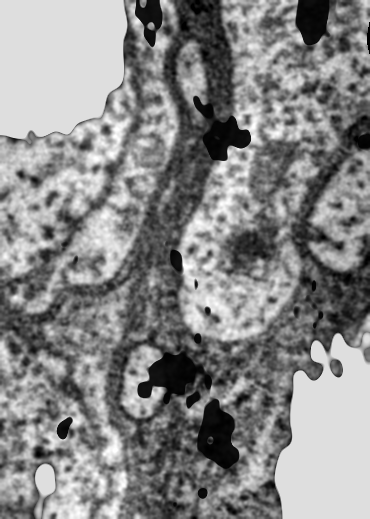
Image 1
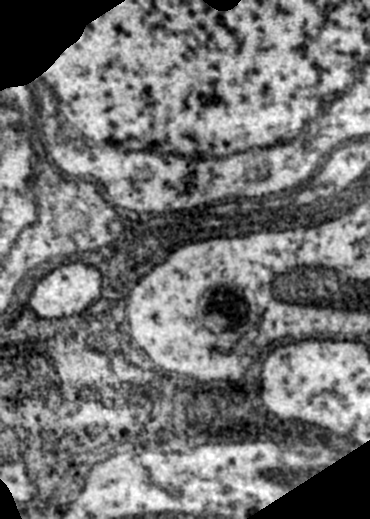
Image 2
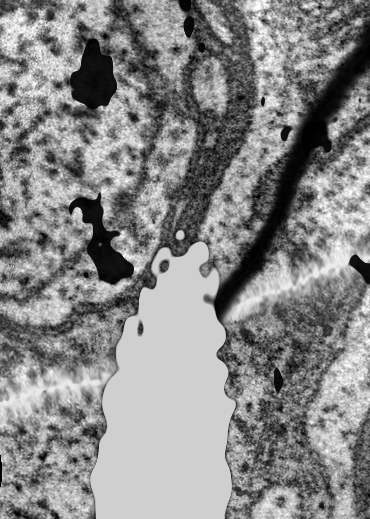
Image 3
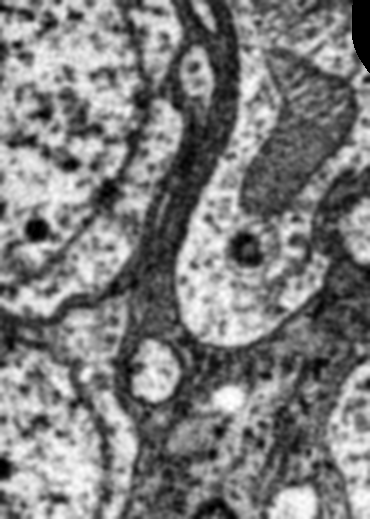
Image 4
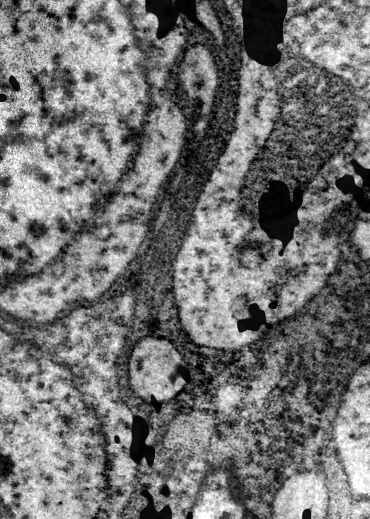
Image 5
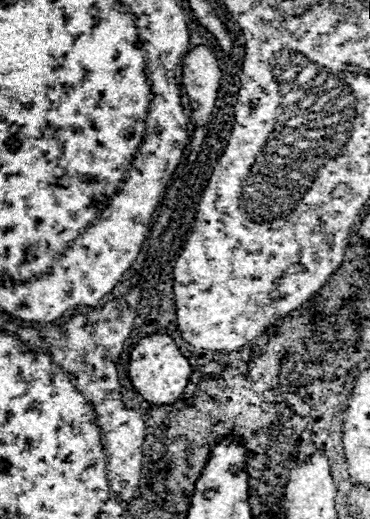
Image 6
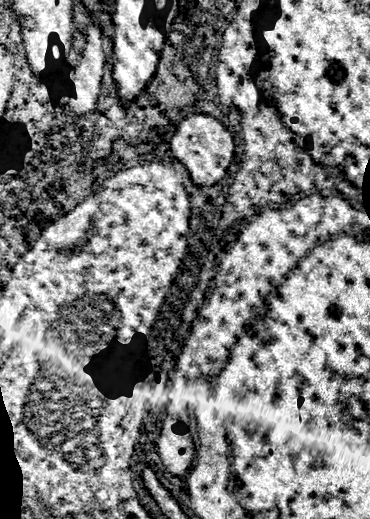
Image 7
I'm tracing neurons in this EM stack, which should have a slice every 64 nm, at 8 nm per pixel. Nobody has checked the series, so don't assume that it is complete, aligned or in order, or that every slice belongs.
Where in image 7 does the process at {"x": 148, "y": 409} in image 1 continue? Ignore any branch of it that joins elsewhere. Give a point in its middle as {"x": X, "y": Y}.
{"x": 205, "y": 147}

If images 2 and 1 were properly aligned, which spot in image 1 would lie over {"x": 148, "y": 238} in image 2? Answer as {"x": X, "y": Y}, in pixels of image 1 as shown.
{"x": 147, "y": 279}

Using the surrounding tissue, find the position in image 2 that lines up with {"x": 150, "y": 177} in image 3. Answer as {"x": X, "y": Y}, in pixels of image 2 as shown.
{"x": 238, "y": 164}

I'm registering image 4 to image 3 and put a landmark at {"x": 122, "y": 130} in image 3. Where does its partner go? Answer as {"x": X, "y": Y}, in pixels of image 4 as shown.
{"x": 111, "y": 119}

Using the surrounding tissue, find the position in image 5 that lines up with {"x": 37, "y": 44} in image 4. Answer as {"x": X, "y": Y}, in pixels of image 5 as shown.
{"x": 37, "y": 44}

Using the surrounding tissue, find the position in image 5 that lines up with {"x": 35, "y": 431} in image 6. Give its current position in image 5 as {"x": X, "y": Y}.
{"x": 35, "y": 431}

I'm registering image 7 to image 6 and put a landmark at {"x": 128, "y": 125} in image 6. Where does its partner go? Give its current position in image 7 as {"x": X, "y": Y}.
{"x": 231, "y": 394}

